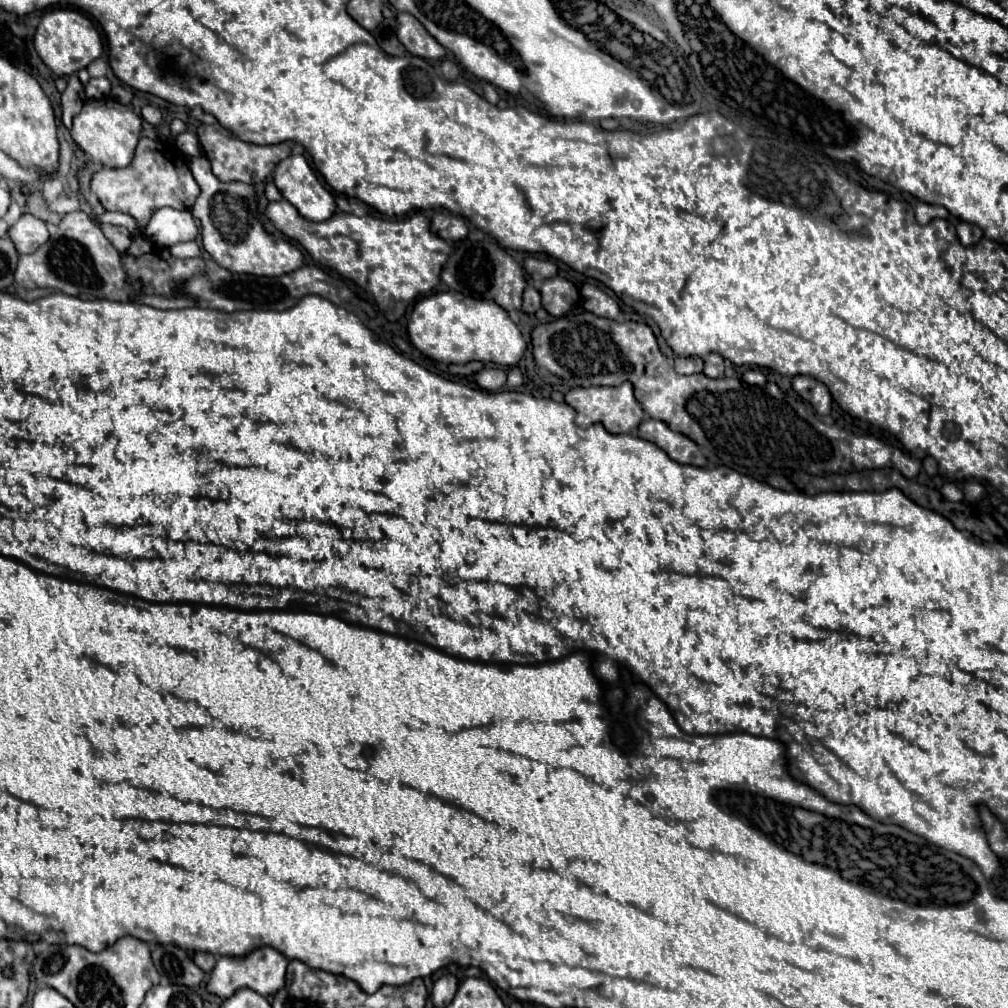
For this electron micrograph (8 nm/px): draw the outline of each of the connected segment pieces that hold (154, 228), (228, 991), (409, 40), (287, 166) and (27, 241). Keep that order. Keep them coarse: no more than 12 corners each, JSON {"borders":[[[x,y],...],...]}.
{"borders":[[[159,208],[145,236],[163,248],[195,240],[191,212]],[[271,946],[221,956],[207,990],[219,998],[251,988],[271,996],[289,960]],[[407,12],[397,14],[399,42],[413,56],[439,60],[445,48]],[[305,156],[281,160],[273,184],[311,222],[337,208]],[[23,214],[9,228],[19,254],[35,252],[49,240],[47,224]]]}

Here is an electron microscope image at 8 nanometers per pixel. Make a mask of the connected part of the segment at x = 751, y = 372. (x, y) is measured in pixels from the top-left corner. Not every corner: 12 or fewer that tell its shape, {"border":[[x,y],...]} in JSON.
{"border":[[745,370],[741,378],[747,384],[767,382],[761,370]]}

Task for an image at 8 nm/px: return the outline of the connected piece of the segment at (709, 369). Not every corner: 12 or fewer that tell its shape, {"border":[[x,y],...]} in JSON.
{"border":[[705,356],[703,374],[709,378],[723,376],[723,358]]}

